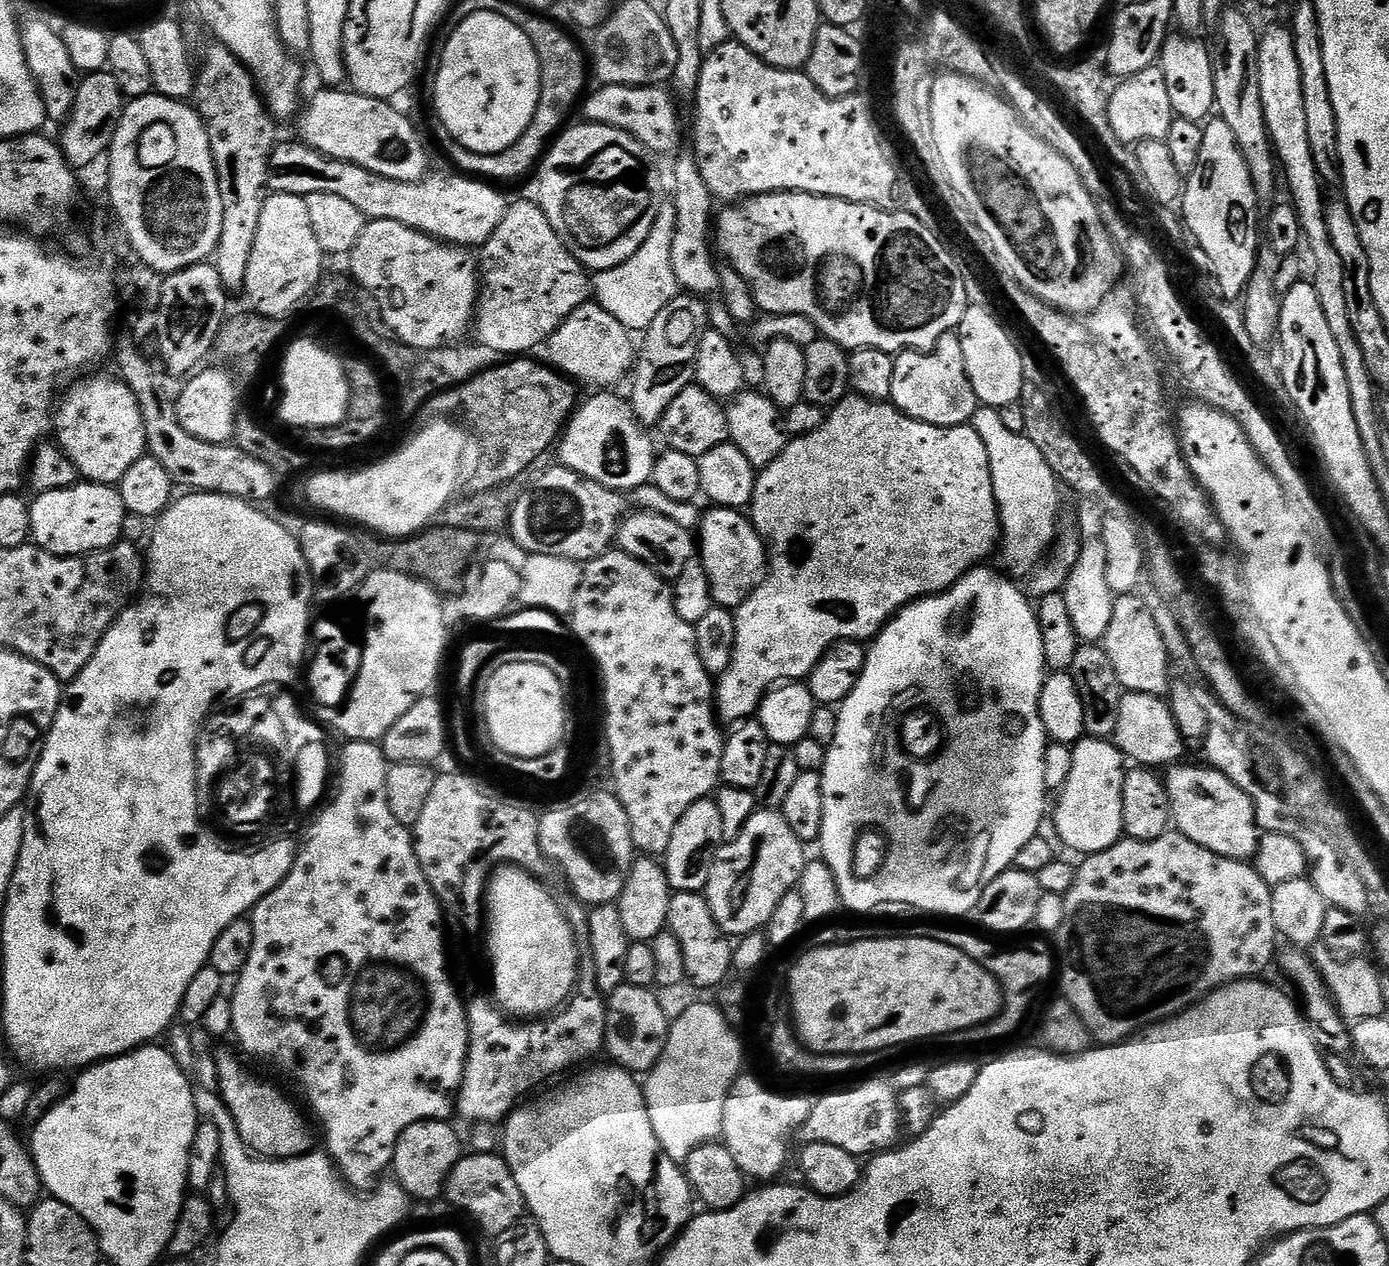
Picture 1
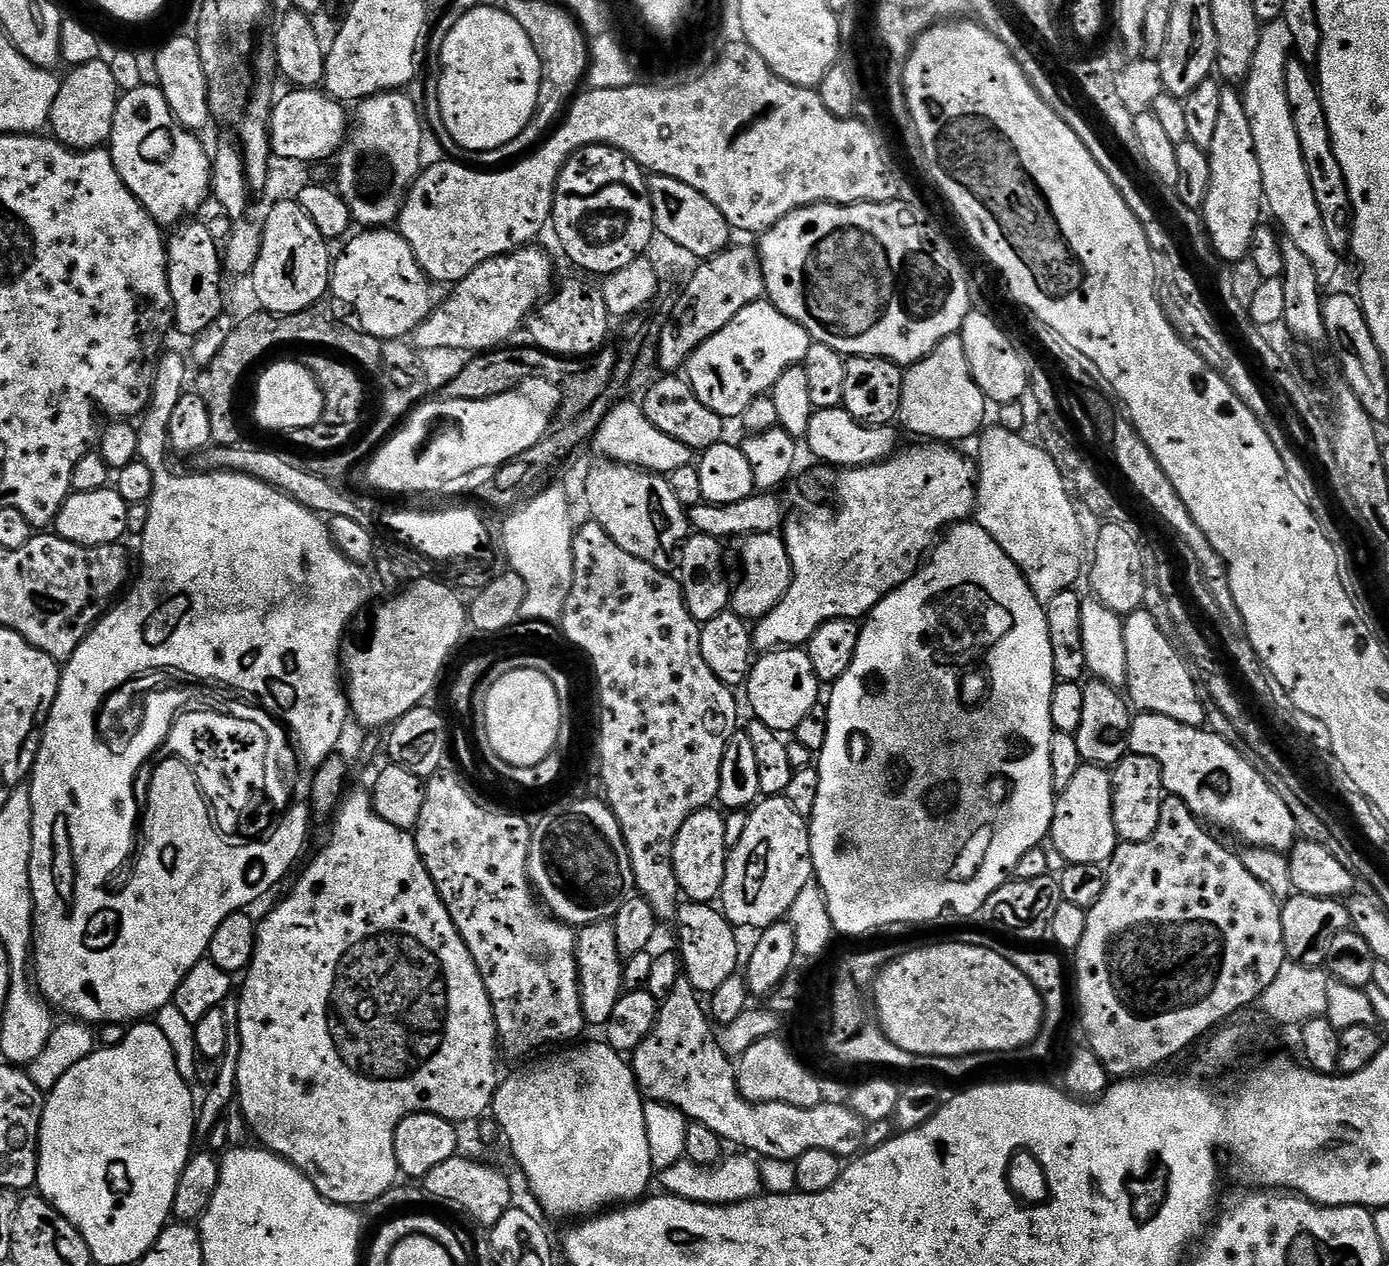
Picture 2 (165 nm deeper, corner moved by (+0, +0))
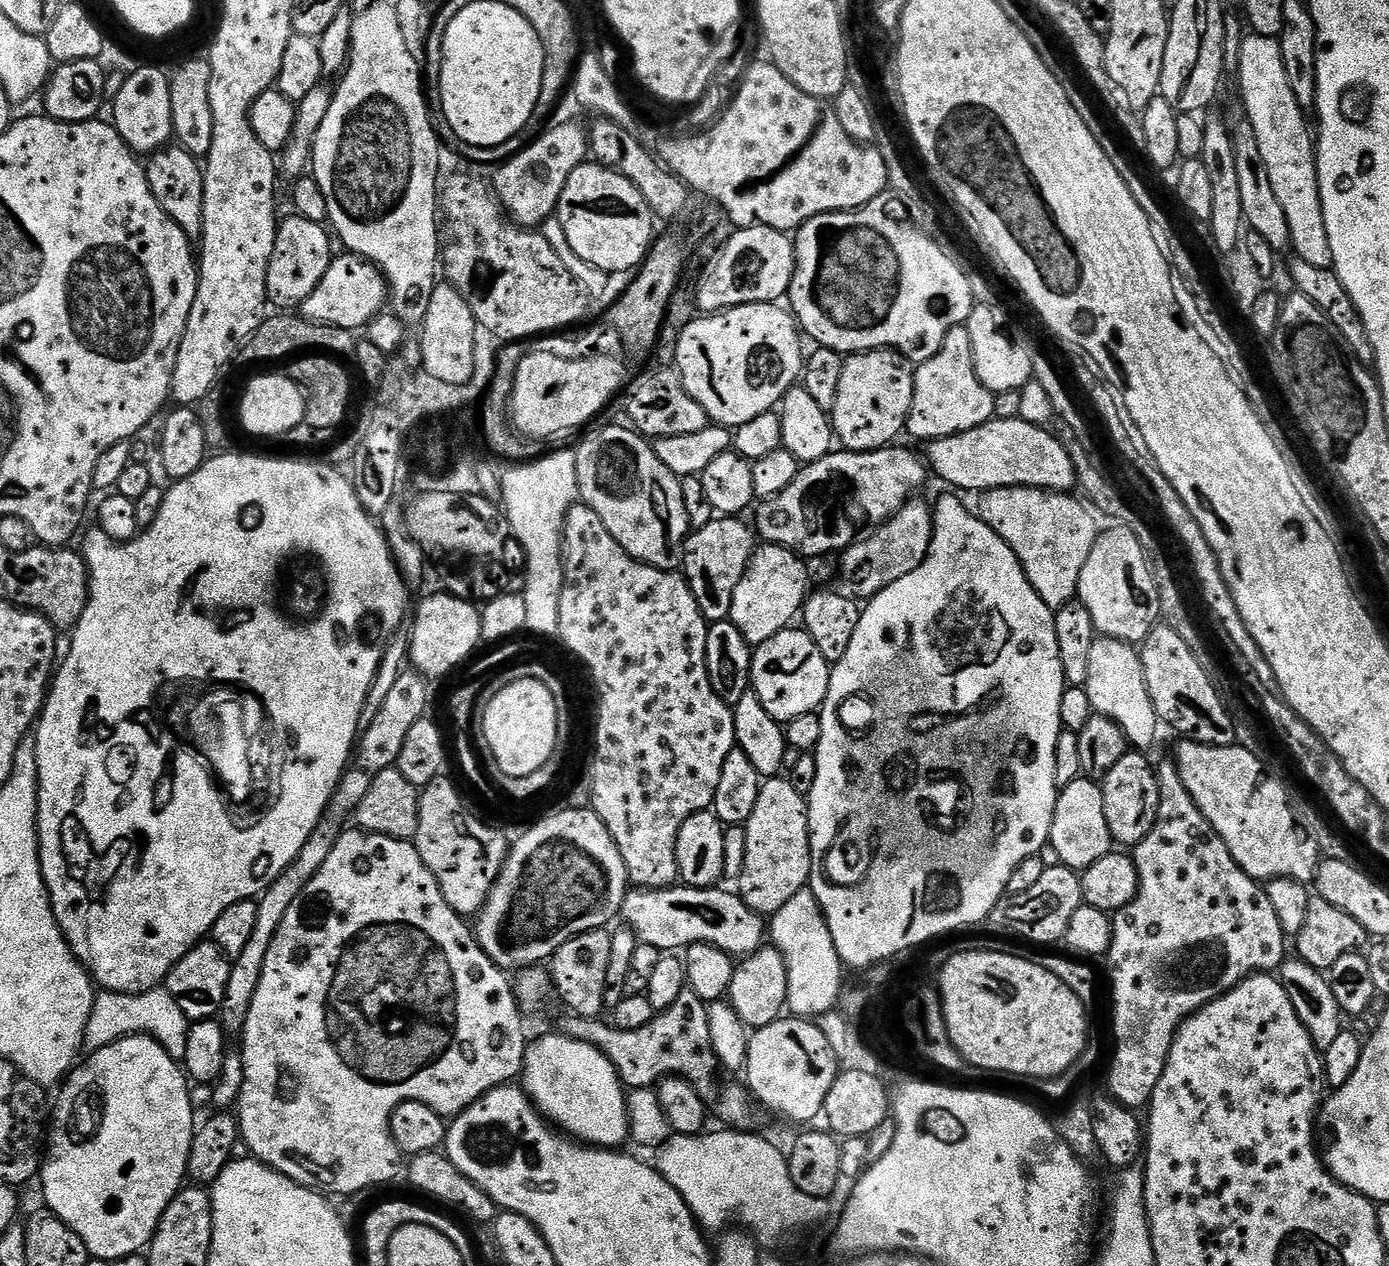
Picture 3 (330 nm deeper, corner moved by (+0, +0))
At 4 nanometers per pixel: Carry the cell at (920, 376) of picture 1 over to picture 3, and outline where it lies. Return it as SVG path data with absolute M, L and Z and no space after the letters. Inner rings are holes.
M967 327L950 330L938 354L919 361L915 373L914 402L910 406L906 429L907 435L912 435L914 439L921 442L941 440L966 430L974 430L974 426L982 426L995 417L996 397L990 389L982 386L974 370L974 346L970 346Z

